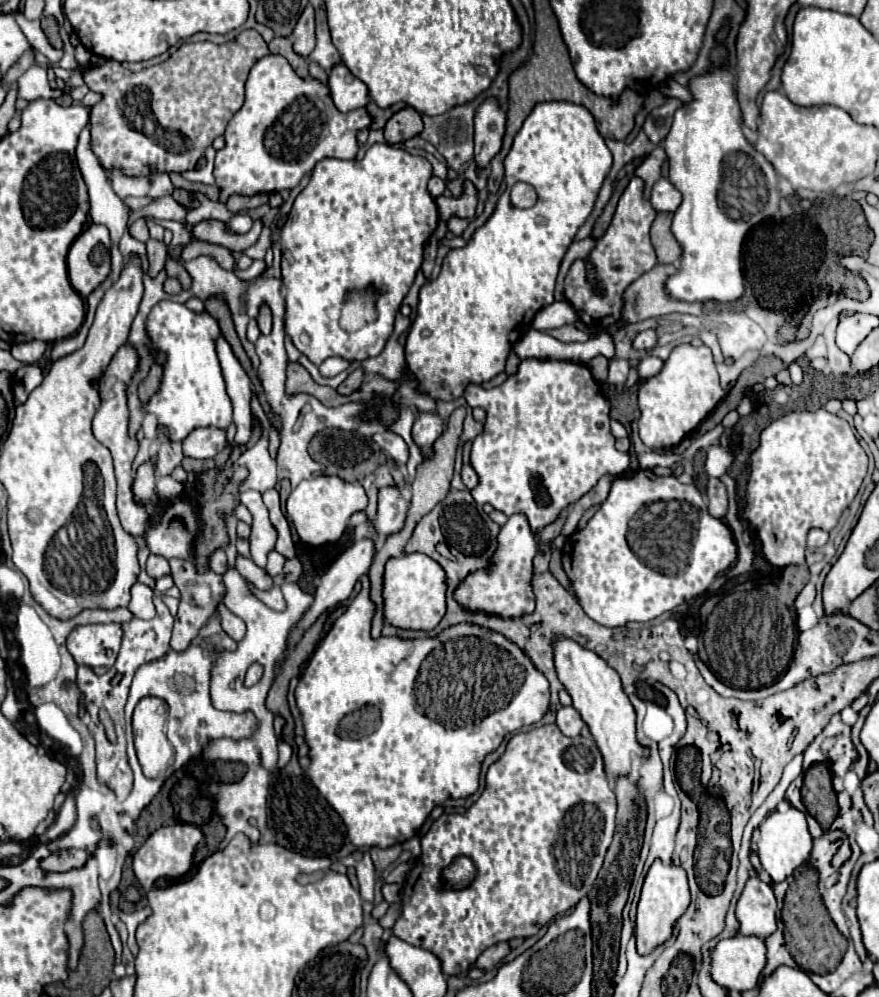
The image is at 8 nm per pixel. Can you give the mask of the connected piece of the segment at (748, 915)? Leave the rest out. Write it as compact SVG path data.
M749 878L739 900L737 900L737 920L739 934L767 938L775 932L775 894L771 886L763 884L759 878Z

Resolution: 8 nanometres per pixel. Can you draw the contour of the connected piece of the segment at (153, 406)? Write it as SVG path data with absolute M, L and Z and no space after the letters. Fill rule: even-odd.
M161 300L153 306L145 330L149 340L165 354L165 364L159 390L143 410L157 418L159 426L165 430L165 438L171 442L183 442L189 432L201 426L227 430L233 422L233 406L215 350L217 340L223 336L219 322L207 310L197 314L185 304Z

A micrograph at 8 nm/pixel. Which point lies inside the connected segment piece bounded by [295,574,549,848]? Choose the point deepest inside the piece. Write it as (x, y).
(394, 727)

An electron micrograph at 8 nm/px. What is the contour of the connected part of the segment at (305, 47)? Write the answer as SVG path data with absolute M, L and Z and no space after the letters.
M311 4L303 10L303 14L291 34L291 42L293 42L293 50L297 54L301 54L303 58L307 58L313 52L313 48L315 48L315 14L313 14Z

